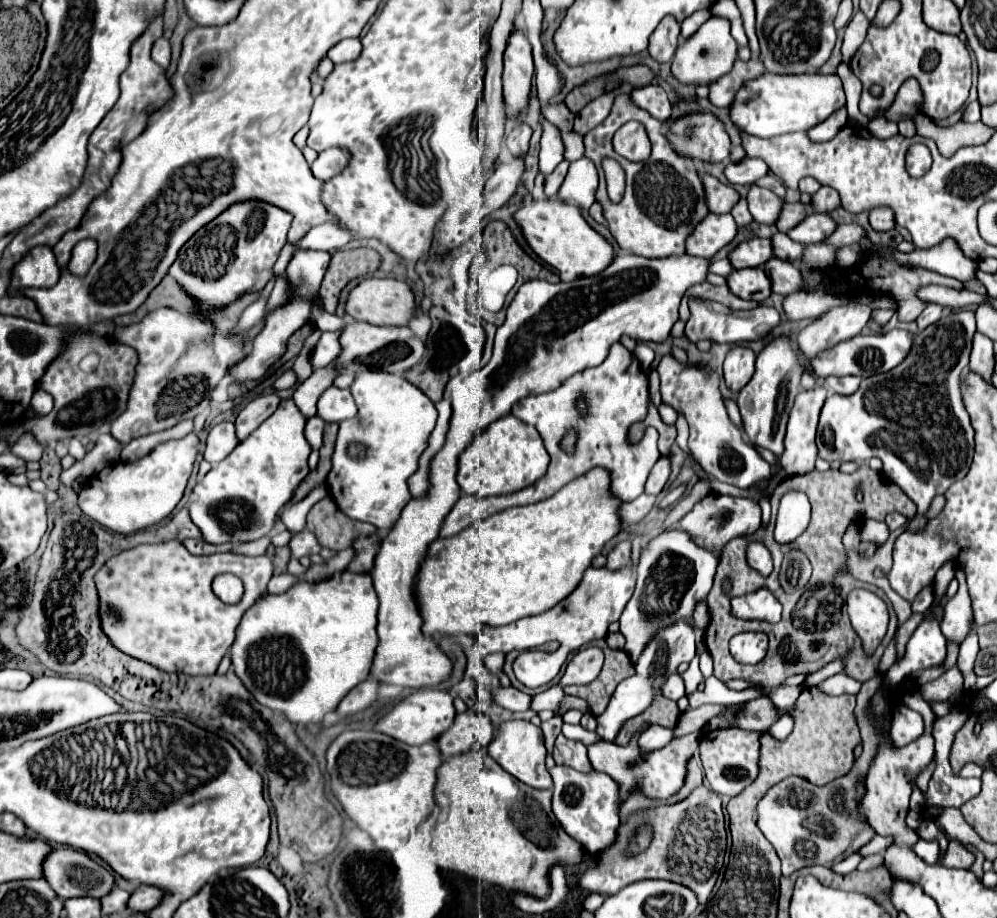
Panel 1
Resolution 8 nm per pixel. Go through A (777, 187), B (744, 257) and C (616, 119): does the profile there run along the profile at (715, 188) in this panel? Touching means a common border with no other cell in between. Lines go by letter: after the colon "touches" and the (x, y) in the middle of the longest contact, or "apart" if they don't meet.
A: apart
B: apart
C: touches (705, 191)

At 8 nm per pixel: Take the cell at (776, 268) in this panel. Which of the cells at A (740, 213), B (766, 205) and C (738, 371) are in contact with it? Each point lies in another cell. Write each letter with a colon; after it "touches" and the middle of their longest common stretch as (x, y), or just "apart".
A: apart
B: apart
C: apart

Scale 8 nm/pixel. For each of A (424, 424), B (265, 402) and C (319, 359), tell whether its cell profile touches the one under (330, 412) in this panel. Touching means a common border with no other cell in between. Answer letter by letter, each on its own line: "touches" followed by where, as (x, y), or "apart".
A: touches (354, 400)
B: apart
C: apart

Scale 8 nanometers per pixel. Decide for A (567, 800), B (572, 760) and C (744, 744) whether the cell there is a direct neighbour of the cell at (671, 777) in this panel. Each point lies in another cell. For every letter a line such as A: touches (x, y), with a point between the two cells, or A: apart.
A: touches (613, 779)
B: touches (588, 758)
C: touches (699, 741)

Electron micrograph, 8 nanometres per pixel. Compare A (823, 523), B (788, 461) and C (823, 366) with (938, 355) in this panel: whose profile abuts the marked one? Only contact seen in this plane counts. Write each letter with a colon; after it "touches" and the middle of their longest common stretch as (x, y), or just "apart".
A: touches (912, 502)
B: touches (817, 426)
C: touches (898, 365)

